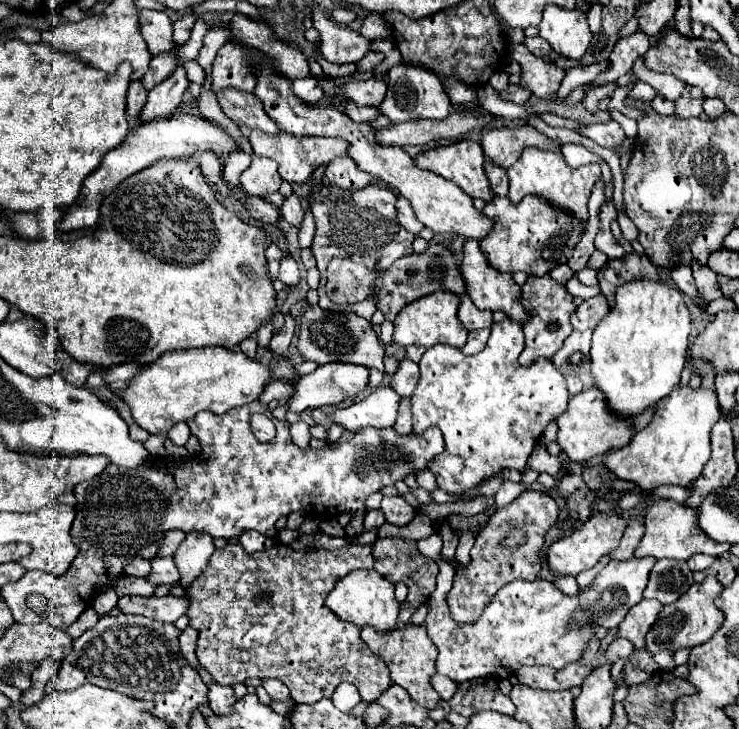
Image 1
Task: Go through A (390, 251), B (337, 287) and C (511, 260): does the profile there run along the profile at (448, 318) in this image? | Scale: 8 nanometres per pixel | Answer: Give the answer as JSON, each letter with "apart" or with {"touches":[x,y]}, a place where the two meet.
{"A":"apart","B":{"touches":[422,297]},"C":"apart"}

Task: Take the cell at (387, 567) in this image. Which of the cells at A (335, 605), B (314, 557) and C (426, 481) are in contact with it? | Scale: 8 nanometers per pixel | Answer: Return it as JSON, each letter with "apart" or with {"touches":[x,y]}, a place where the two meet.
{"A":{"touches":[382,575]},"B":{"touches":[372,556]},"C":"apart"}

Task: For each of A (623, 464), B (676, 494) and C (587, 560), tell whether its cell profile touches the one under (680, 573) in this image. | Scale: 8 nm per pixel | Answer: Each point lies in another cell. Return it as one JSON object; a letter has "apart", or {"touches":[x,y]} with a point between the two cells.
{"A":"apart","B":"apart","C":"apart"}

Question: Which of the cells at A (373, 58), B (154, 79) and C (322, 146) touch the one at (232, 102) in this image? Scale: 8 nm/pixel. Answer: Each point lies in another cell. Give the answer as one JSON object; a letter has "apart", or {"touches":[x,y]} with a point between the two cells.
{"A":"apart","B":"apart","C":{"touches":[265,131]}}

